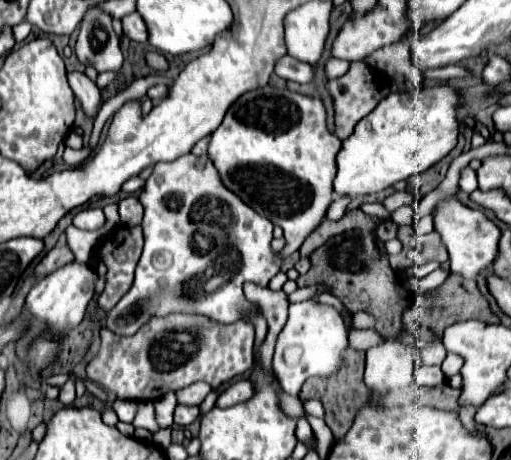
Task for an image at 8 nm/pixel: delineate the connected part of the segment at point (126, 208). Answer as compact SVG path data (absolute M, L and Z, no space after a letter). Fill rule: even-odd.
M127 196L119 200L119 216L123 226L135 226L141 222L143 216L143 206L135 196Z

